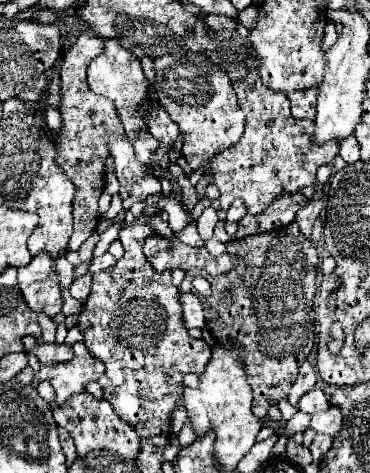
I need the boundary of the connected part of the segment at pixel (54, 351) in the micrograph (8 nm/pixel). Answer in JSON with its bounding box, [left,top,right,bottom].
[22,335,74,365]

